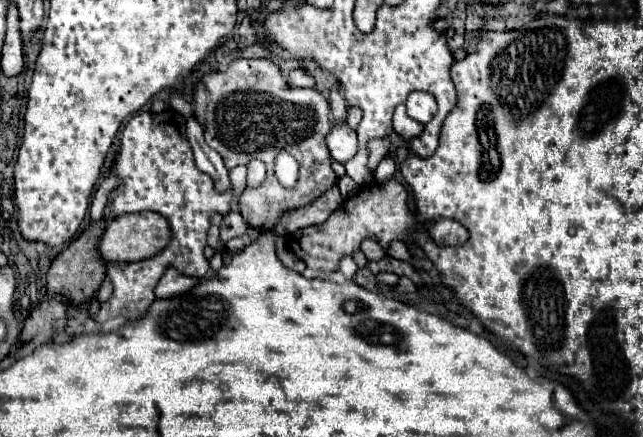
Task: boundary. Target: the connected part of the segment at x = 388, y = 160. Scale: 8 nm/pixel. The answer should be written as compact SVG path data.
M387 154L387 156L379 162L379 166L377 166L377 170L375 170L375 182L377 182L377 180L379 180L379 182L387 182L387 180L393 176L393 172L395 172L395 162L393 162L393 156Z

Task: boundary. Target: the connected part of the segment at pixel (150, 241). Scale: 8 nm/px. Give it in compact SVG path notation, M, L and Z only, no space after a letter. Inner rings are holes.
M135 212L119 216L107 224L107 230L103 232L103 238L99 242L99 252L107 262L139 262L165 250L169 242L171 242L171 228L161 214Z

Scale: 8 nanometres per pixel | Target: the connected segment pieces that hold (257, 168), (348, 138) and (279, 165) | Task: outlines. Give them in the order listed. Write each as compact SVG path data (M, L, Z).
M251 160L247 166L247 184L259 186L265 180L265 164L259 160Z
M345 122L333 124L333 128L329 130L325 142L327 142L331 158L341 162L341 164L357 152L357 134Z
M281 152L275 160L275 174L279 178L279 182L287 188L291 188L297 182L297 172L299 172L299 164L291 154Z

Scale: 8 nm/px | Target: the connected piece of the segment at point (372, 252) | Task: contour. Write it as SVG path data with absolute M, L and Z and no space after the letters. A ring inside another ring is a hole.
M363 240L361 242L361 252L367 256L367 260L381 260L385 256L385 250L379 246L375 240Z

